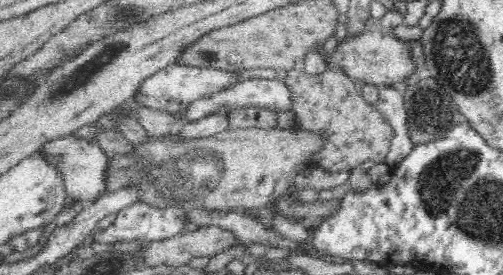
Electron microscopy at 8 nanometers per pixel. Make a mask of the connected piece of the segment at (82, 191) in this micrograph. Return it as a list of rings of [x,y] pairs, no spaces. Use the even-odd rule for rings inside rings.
[[[72,132],[44,141],[36,154],[58,174],[67,195],[76,196],[78,200],[87,203],[88,199],[96,199],[97,191],[101,188],[102,169],[106,167],[106,155],[98,144],[81,137],[78,132]]]

